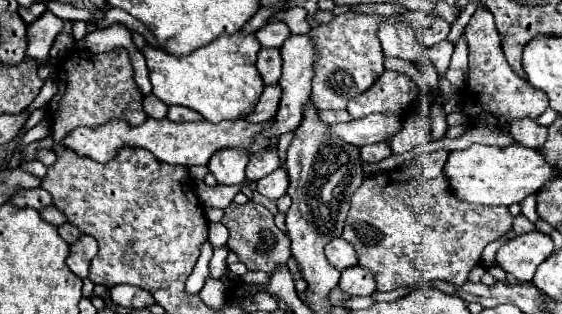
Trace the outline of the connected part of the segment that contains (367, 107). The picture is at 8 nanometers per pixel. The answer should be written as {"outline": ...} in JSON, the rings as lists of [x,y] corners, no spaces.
{"outline":[[[386,70],[370,90],[354,96],[348,102],[348,112],[352,118],[364,118],[368,114],[396,114],[402,116],[412,100],[418,96],[418,84],[400,72]]]}

